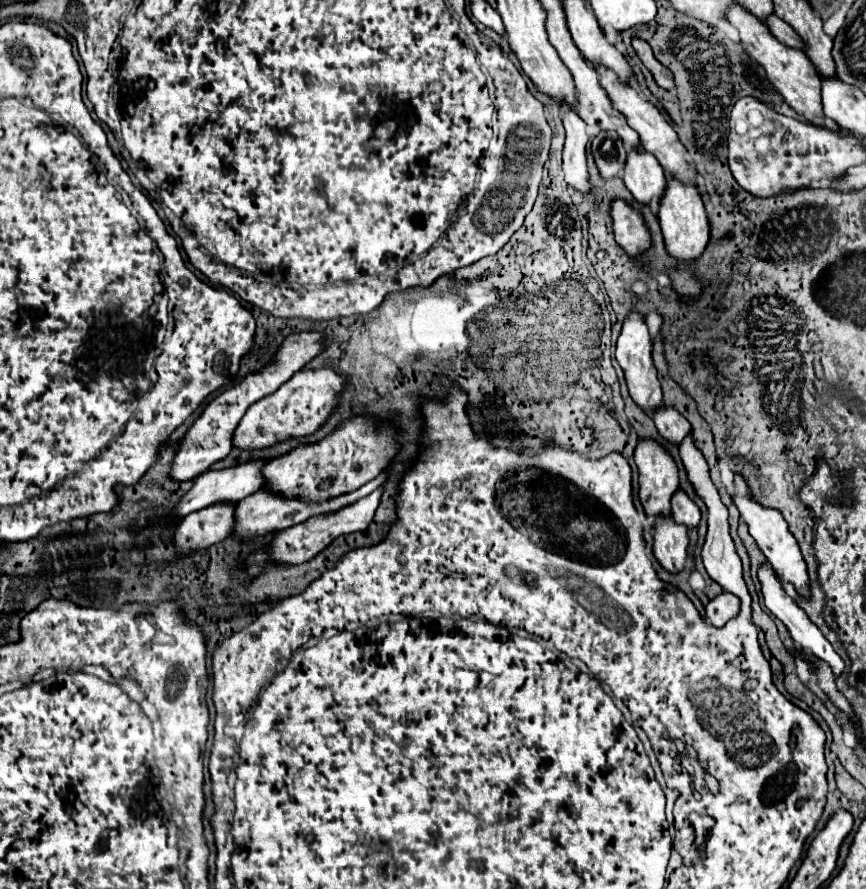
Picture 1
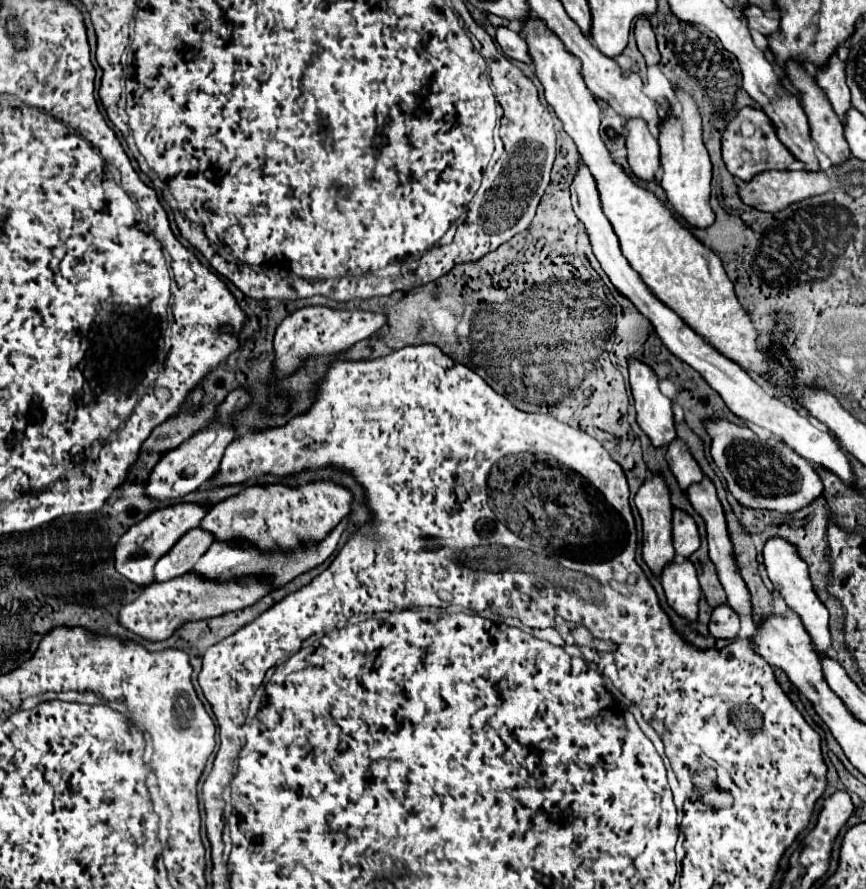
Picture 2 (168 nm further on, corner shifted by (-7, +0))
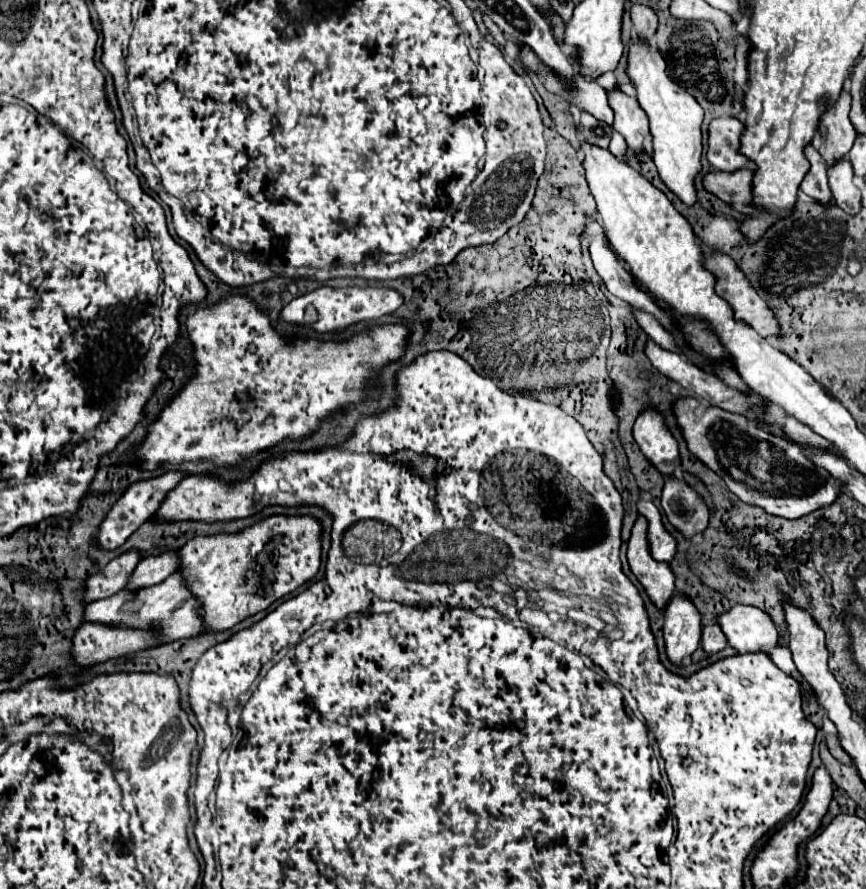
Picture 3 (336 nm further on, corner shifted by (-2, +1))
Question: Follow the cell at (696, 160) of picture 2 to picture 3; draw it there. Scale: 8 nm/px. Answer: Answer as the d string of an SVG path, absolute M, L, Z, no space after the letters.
M644 39L630 41L626 73L638 93L638 103L642 105L642 109L650 119L650 133L654 137L654 163L658 167L662 181L686 205L692 205L696 201L694 177L700 171L700 155L702 155L700 123L704 111L690 93L686 93L666 75L666 63L660 51L650 47Z

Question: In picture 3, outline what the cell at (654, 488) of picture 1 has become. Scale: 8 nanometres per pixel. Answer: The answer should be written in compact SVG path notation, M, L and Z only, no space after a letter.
M638 517L632 537L628 541L628 563L640 585L646 589L650 601L664 611L674 593L674 575L666 563L658 563L650 557L646 539L646 519Z

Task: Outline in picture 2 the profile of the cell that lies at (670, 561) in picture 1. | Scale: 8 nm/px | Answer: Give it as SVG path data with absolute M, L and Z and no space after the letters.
M685 558L685 562L671 562L661 572L661 584L667 594L669 606L681 614L683 618L695 622L697 620L697 600L701 596L701 588L697 582L695 564Z

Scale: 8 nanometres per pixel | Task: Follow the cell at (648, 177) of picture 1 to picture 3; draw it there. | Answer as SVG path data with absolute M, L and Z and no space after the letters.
M606 89L608 101L614 111L614 129L620 131L630 149L644 149L644 135L648 133L648 117L642 111L636 97L622 93L620 89Z

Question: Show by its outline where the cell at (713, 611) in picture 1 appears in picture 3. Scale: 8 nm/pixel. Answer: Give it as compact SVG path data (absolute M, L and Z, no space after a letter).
M708 625L702 631L702 649L706 653L718 653L726 647L726 637L722 635L722 631L716 625Z

